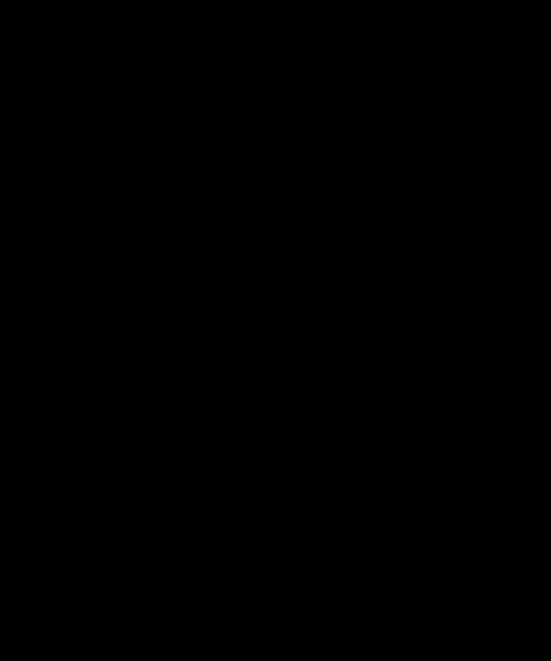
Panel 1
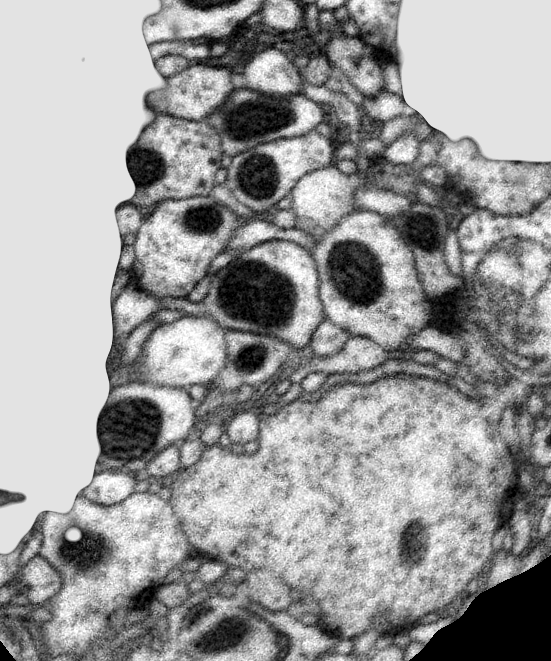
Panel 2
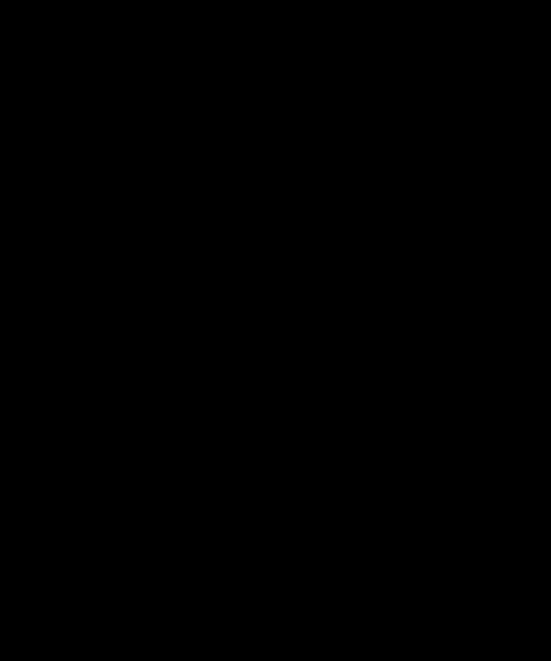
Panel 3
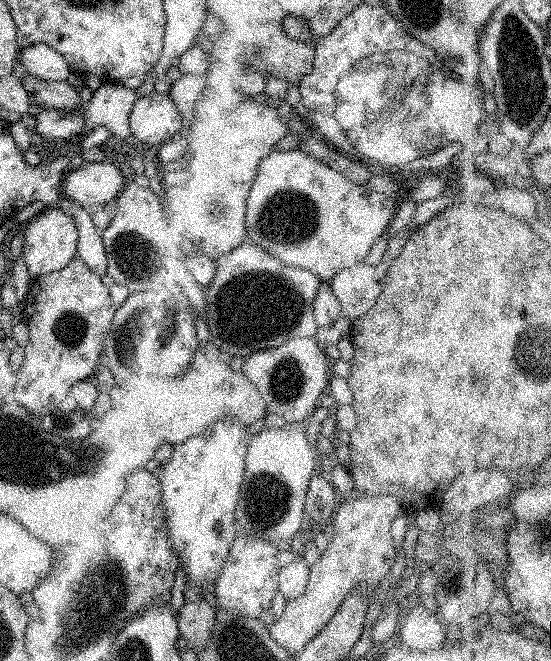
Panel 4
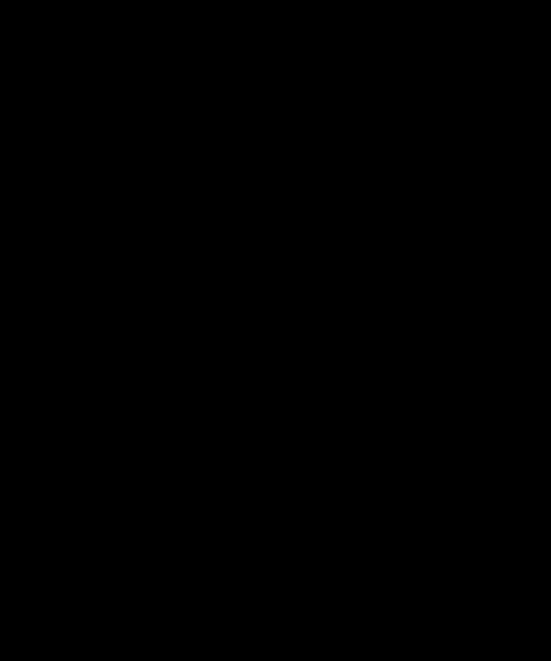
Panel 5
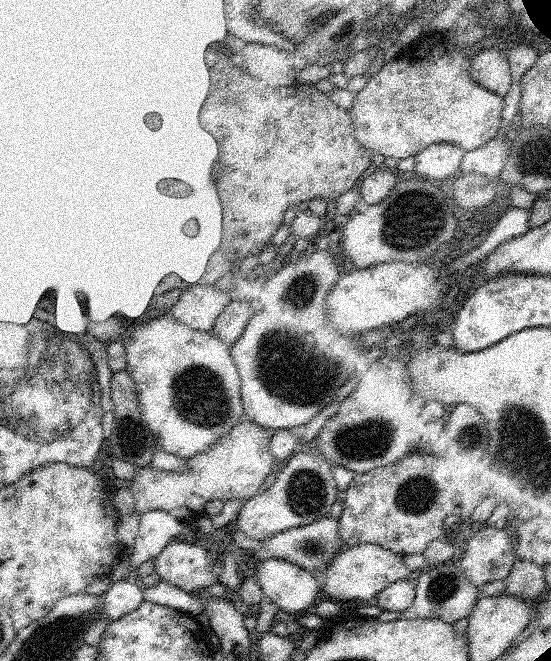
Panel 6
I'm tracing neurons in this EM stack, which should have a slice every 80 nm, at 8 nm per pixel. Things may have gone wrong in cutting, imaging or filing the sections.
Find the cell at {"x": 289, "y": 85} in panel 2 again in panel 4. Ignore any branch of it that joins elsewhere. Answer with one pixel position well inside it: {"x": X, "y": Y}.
{"x": 91, "y": 184}

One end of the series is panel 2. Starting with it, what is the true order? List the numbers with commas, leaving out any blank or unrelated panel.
2, 6, 4

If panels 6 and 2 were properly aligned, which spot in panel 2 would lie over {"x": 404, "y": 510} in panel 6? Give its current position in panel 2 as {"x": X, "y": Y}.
{"x": 159, "y": 152}

